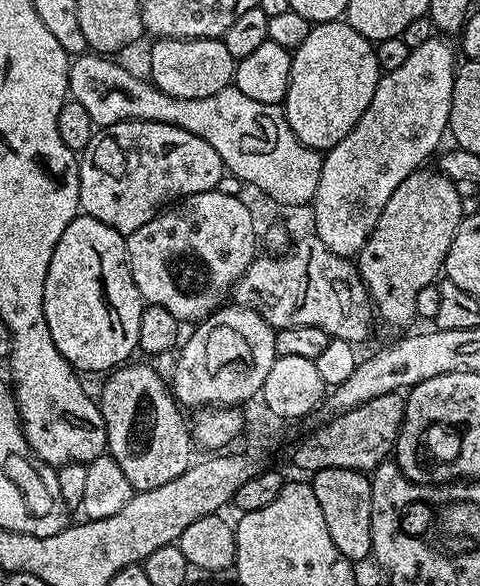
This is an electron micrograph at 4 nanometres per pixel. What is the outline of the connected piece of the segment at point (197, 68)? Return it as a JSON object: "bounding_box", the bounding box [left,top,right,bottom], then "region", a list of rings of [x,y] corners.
{"bounding_box":[148,38,235,100],"region":[[[158,38],[152,44],[148,77],[167,96],[199,100],[203,96],[215,96],[215,92],[231,85],[235,60],[221,38]]]}

